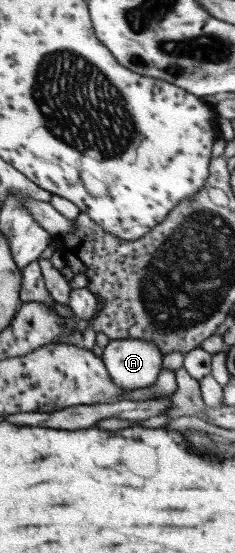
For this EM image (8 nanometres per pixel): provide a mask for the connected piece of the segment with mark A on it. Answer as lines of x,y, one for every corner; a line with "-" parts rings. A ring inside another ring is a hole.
123,339
109,341
99,357
101,364
105,365
111,384
124,391
145,388
155,383
161,368
161,354
159,348
143,339

